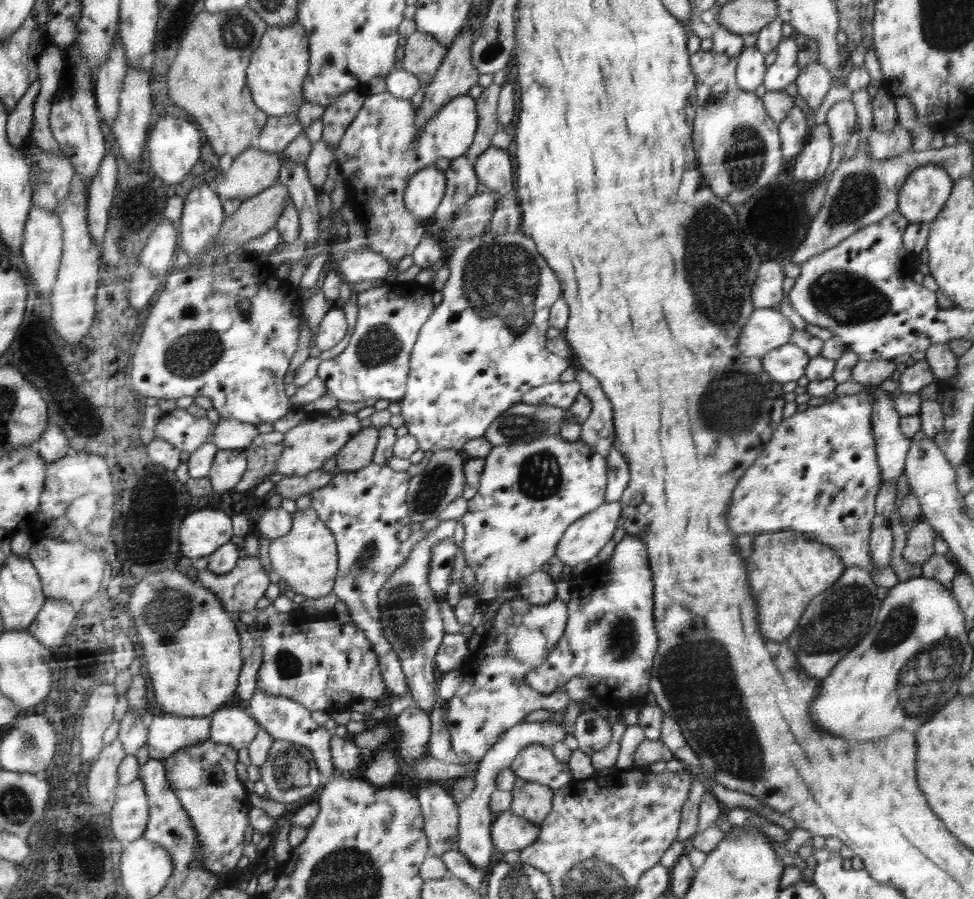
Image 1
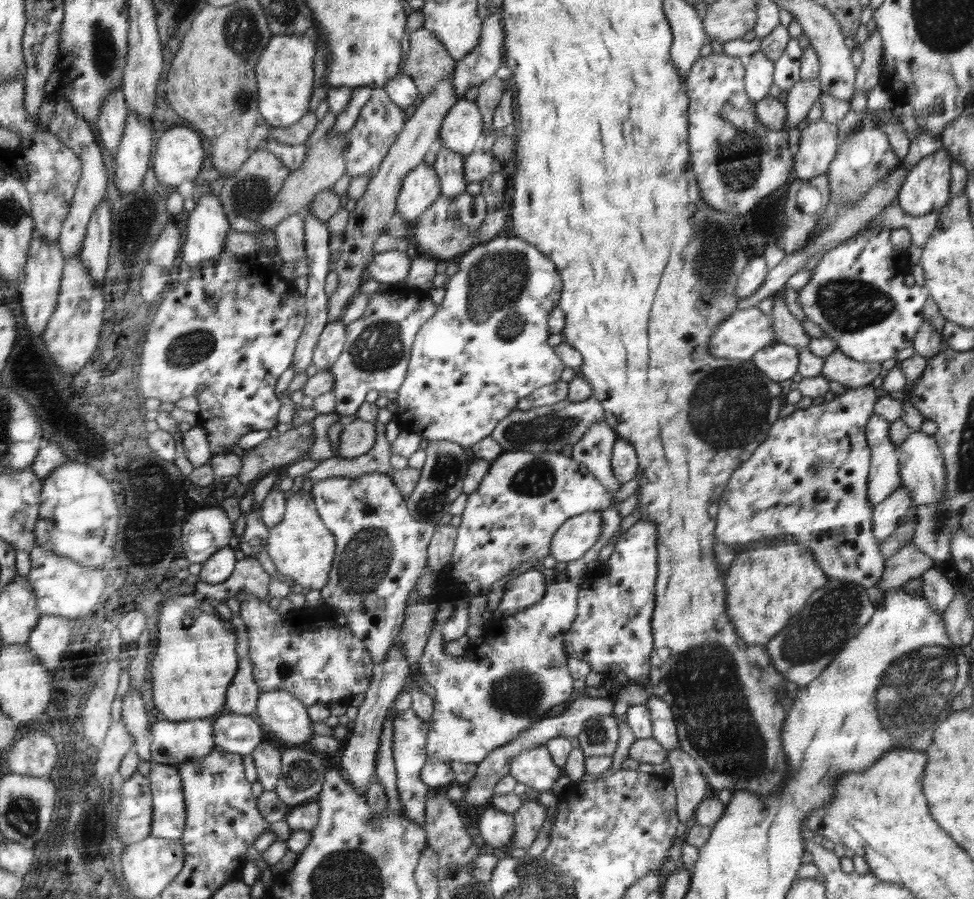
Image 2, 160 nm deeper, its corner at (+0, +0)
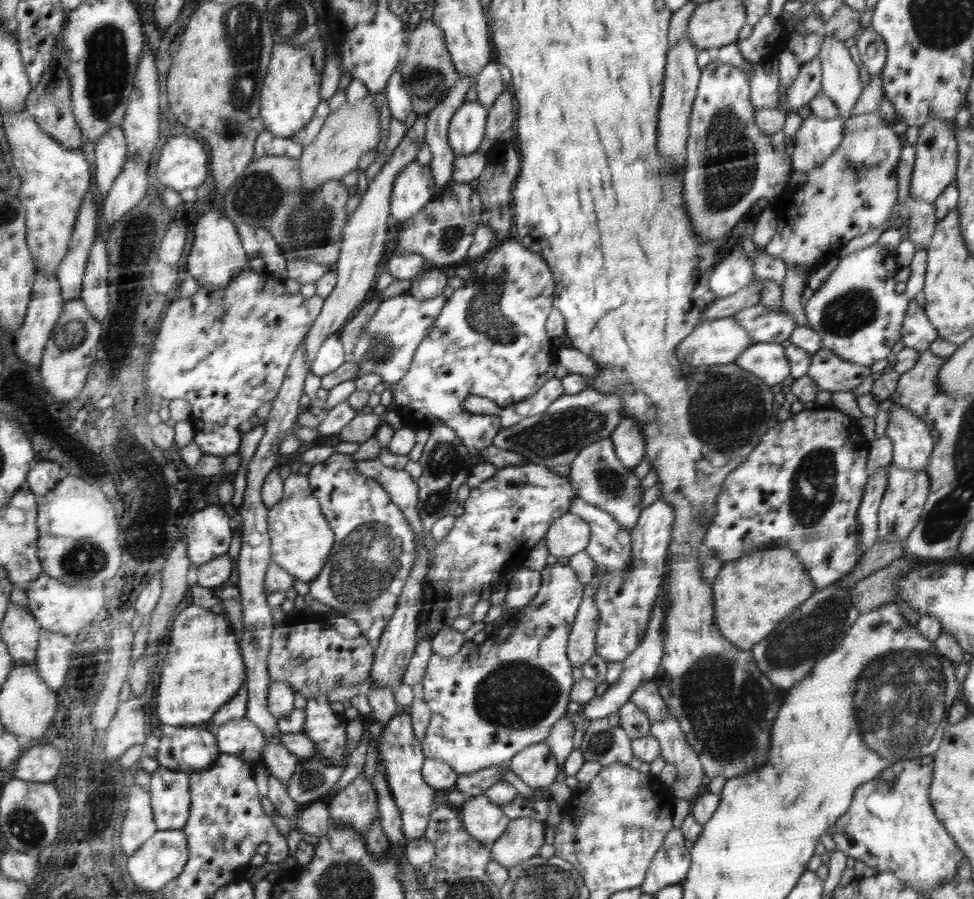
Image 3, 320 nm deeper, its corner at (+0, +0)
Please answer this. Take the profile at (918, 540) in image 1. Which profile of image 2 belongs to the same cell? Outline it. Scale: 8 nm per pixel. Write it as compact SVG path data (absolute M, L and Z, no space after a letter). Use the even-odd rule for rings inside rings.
M909 542L886 559L882 576L875 586L884 593L896 590L908 580L919 578L929 568L932 568L934 563L933 558L926 556L913 545L913 542Z

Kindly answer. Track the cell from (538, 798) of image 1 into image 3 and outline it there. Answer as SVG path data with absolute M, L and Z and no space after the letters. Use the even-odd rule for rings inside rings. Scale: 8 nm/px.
M533 818L510 820L502 836L489 844L492 848L492 860L512 868L538 854L538 848L544 844L544 826Z

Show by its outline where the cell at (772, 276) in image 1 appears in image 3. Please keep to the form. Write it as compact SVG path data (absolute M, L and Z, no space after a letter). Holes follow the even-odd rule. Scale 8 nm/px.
M735 247L726 253L726 258L718 262L716 269L709 276L709 289L724 298L736 294L748 286L751 281L753 261L741 247Z

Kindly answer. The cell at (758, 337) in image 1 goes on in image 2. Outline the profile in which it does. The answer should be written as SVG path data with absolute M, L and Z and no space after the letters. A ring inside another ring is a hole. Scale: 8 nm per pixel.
M758 307L736 311L713 330L713 336L709 338L709 353L716 358L750 360L758 350L773 343L773 321L772 316L763 314Z

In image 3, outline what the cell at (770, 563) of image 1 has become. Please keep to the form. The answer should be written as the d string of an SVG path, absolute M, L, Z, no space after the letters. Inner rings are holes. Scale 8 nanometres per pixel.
M786 547L756 551L736 561L725 562L711 584L716 599L716 625L740 651L752 650L779 622L816 592L802 561Z

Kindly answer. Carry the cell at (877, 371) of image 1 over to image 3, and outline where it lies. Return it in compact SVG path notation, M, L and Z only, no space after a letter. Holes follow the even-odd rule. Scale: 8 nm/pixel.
M824 348L812 354L807 370L807 375L818 385L819 390L831 393L851 391L871 374L870 366L848 362Z

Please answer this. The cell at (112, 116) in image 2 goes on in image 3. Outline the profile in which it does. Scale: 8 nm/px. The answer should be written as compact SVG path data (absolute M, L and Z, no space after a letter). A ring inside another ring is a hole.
M121 125L113 126L102 139L96 142L94 164L97 169L94 170L94 180L102 201L106 199L116 177L120 175L127 160L127 153L128 140Z

